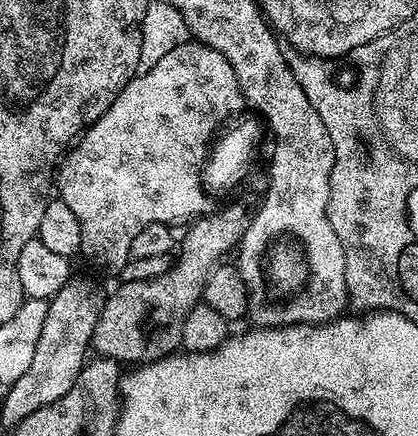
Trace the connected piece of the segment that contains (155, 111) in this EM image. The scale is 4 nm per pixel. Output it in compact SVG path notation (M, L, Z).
M188 42L177 46L177 50L169 50L169 54L165 54L165 58L161 58L161 62L153 66L153 70L136 74L125 86L125 90L117 94L113 106L109 106L109 110L105 110L105 114L101 114L101 118L97 118L97 122L93 122L90 128L74 141L73 147L62 161L64 164L59 172L58 195L69 206L69 210L77 214L77 222L81 222L80 253L84 257L87 255L97 267L104 268L111 274L118 274L128 260L132 259L133 238L137 238L137 234L141 234L145 226L154 224L175 226L179 224L182 216L187 216L187 212L195 212L195 208L203 208L203 204L199 201L199 184L195 184L195 168L199 168L199 156L203 156L203 140L207 140L207 132L215 128L215 120L219 120L219 116L223 116L227 108L239 108L239 100L242 97L241 90L237 86L237 74L233 74L233 66L229 66L229 62L220 52L200 42Z

